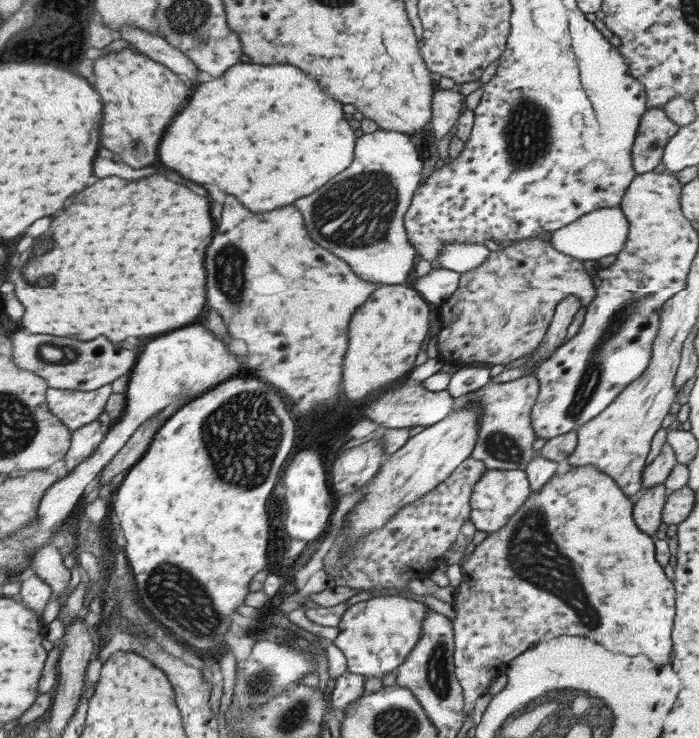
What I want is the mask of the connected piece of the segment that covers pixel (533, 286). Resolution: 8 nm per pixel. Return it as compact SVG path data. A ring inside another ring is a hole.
M537 236L521 239L500 251L490 251L490 256L480 266L460 275L458 290L441 304L441 328L432 346L445 362L503 364L506 368L516 365L540 346L556 308L564 298L574 295L583 307L590 305L596 296L591 275L585 271L584 261L558 252L549 242Z

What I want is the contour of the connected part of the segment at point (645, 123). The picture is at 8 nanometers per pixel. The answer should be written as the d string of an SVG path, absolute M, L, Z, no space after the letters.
M661 107L647 109L631 148L632 164L637 174L653 171L660 164L665 146L678 129L679 126Z

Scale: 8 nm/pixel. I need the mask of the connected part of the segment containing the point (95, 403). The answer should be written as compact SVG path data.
M107 384L90 392L48 387L45 395L49 411L74 432L98 420L112 393L112 385Z

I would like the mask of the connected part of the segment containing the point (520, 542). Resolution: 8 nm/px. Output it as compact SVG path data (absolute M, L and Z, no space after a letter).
M597 466L570 467L562 474L555 472L554 476L539 491L531 491L530 496L516 510L515 515L500 530L491 532L476 546L470 558L462 564L463 581L456 588L453 604L453 609L457 614L453 621L455 638L453 661L455 662L456 678L463 688L464 715L472 715L476 700L488 692L490 680L494 676L506 672L513 658L520 656L525 650L530 649L530 646L534 646L542 640L548 641L564 636L584 636L602 644L606 650L612 650L612 652L620 652L632 657L645 655L658 666L670 663L669 658L673 650L671 632L675 617L675 586L656 561L654 538L641 532L639 526L634 524L635 520L632 516L634 505L630 497L625 495L617 485L617 482Z

